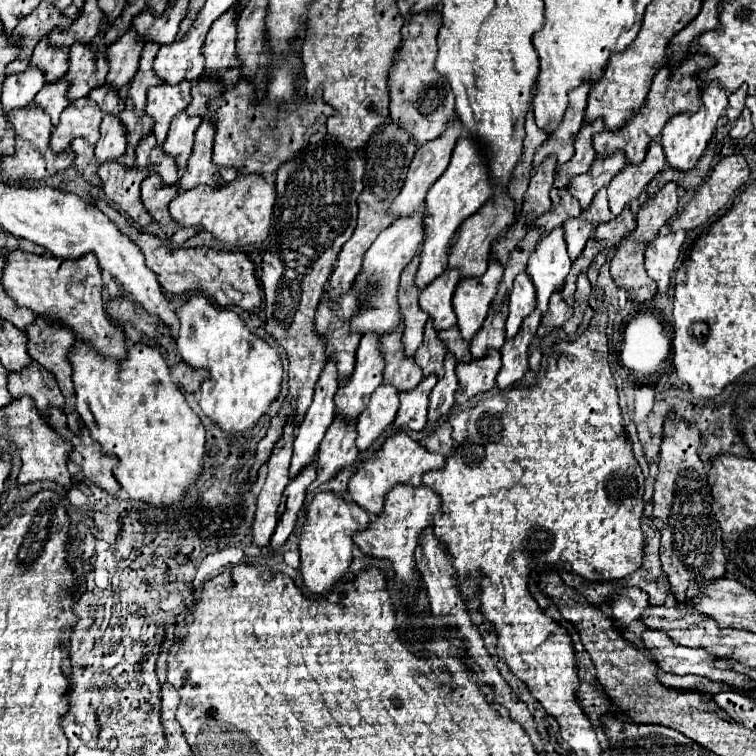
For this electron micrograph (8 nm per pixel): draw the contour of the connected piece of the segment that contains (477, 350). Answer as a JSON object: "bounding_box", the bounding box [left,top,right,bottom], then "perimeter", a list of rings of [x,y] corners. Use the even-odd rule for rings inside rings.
{"bounding_box":[470,310,506,360],"perimeter":[[[506,310],[502,312],[490,312],[480,328],[480,332],[476,334],[476,338],[472,338],[470,342],[470,352],[472,356],[478,360],[478,358],[484,358],[488,354],[488,350],[500,350],[506,336],[504,336],[504,324],[506,324],[506,318],[504,318]]]}

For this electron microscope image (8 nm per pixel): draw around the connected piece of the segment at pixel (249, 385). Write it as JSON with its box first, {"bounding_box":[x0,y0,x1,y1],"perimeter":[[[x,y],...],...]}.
{"bounding_box":[176,296,282,434],"perimeter":[[[192,296],[188,302],[178,310],[178,338],[176,338],[176,348],[182,356],[182,360],[194,368],[194,370],[208,370],[210,380],[203,382],[200,387],[202,398],[200,398],[200,408],[202,412],[220,426],[220,430],[228,434],[236,432],[246,432],[256,426],[256,422],[268,412],[270,404],[276,400],[282,388],[282,360],[276,352],[276,348],[268,346],[264,340],[254,336],[242,318],[234,314],[232,310],[218,310],[212,302],[208,302],[204,296]]]}

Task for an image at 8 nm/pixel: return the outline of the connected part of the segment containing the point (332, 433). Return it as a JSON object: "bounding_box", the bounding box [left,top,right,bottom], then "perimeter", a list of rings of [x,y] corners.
{"bounding_box":[308,416,358,492],"perimeter":[[[336,416],[332,426],[328,428],[324,440],[320,442],[318,464],[316,464],[318,476],[308,486],[308,492],[314,492],[320,484],[332,480],[342,468],[346,468],[358,460],[358,448],[354,444],[354,440],[356,440],[354,426],[346,424],[340,416]]]}

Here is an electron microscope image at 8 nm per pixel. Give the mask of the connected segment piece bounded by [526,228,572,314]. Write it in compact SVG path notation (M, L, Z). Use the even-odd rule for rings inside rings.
M562 228L552 230L548 236L544 236L534 254L528 260L528 276L534 282L536 288L536 308L546 314L548 312L548 300L552 292L560 290L568 272L570 272L572 260L566 252L564 232Z

